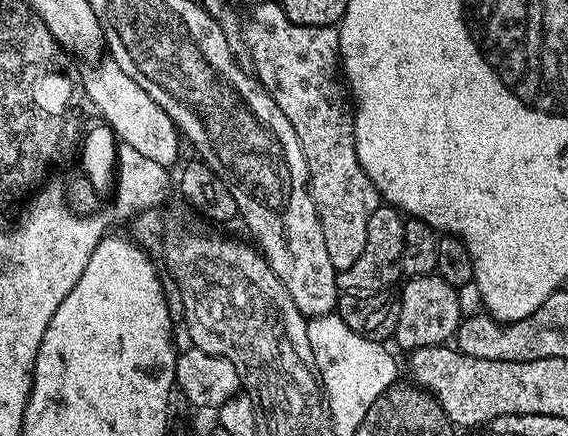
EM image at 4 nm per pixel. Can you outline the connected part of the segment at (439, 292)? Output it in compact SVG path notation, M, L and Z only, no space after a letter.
M410 277L403 282L404 290L398 293L398 323L394 341L404 348L404 351L442 345L451 342L460 328L462 312L460 313L460 297L457 290L441 277Z

